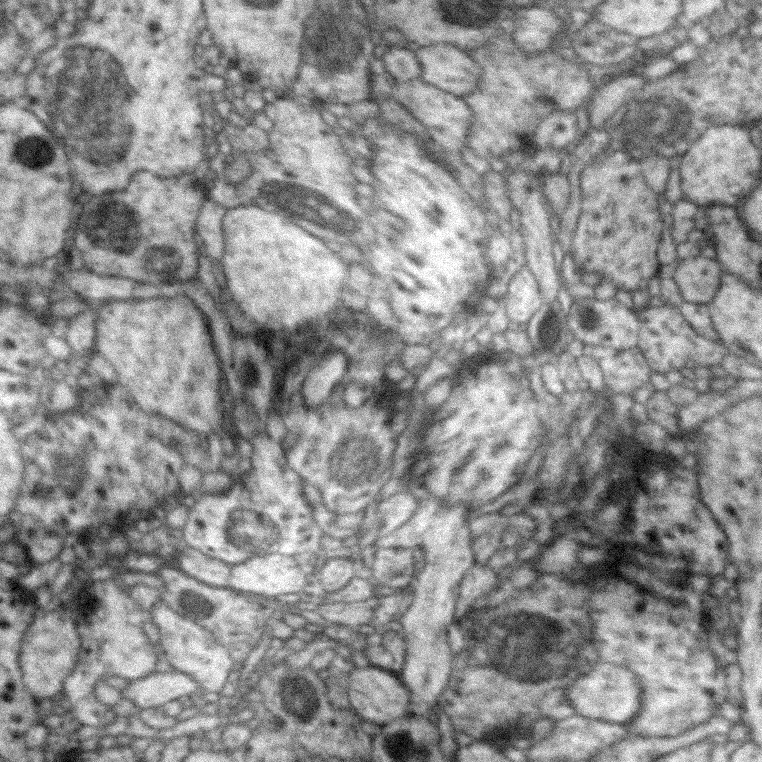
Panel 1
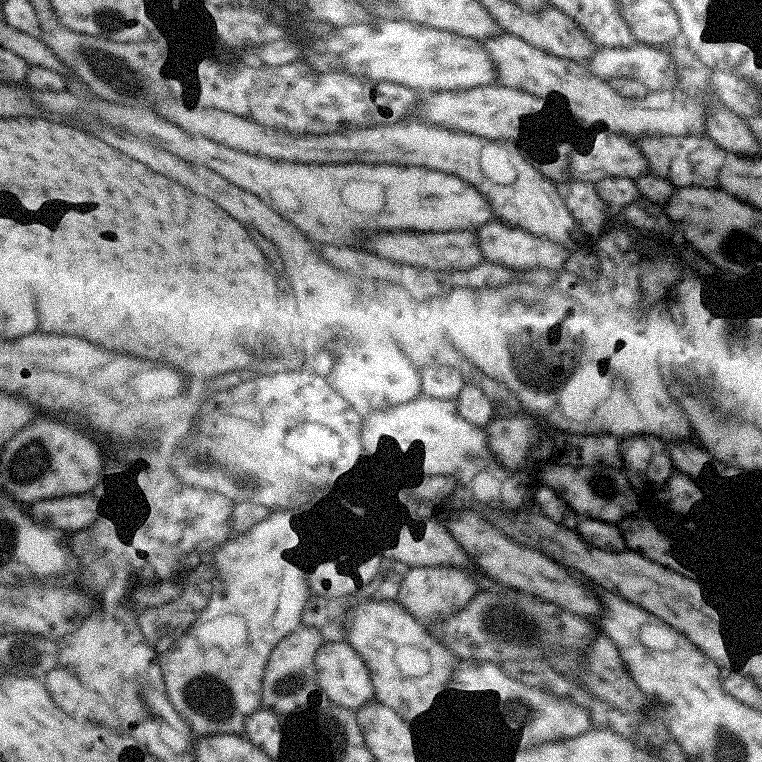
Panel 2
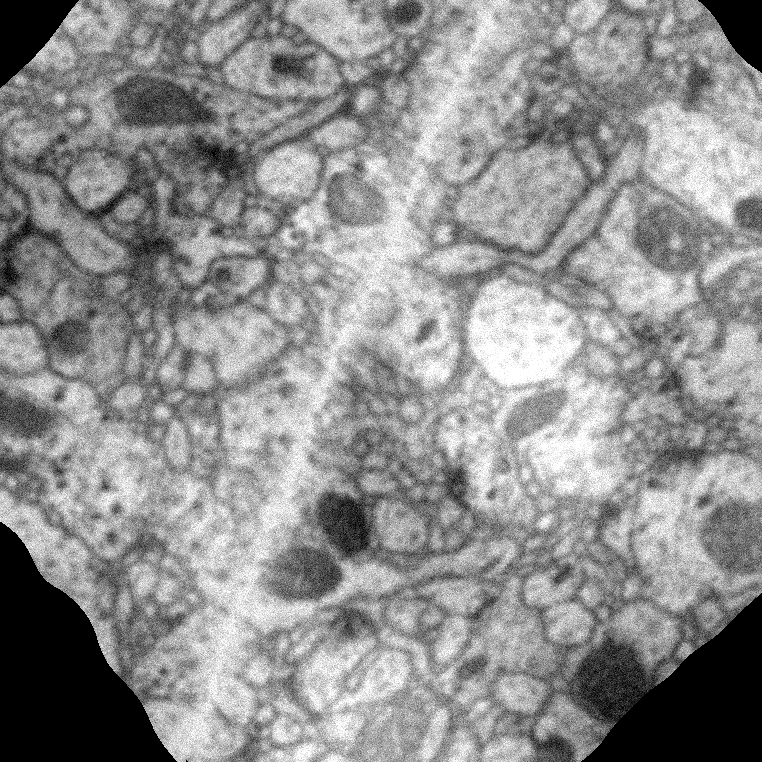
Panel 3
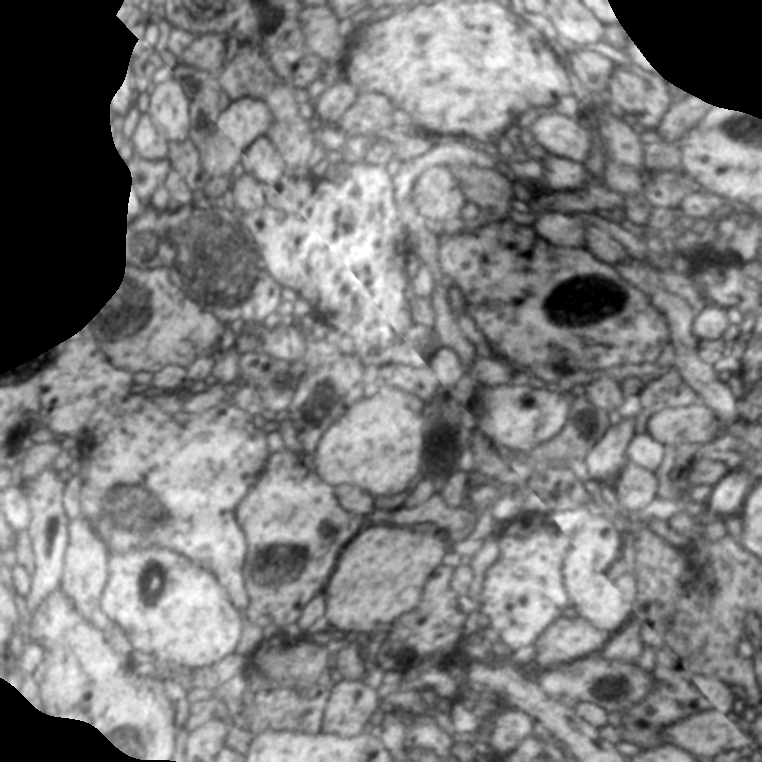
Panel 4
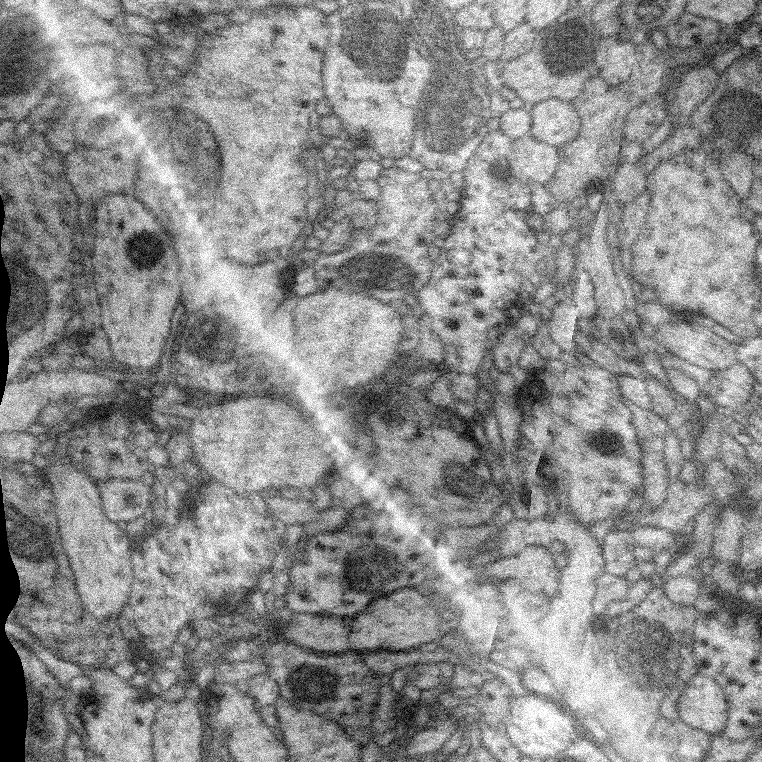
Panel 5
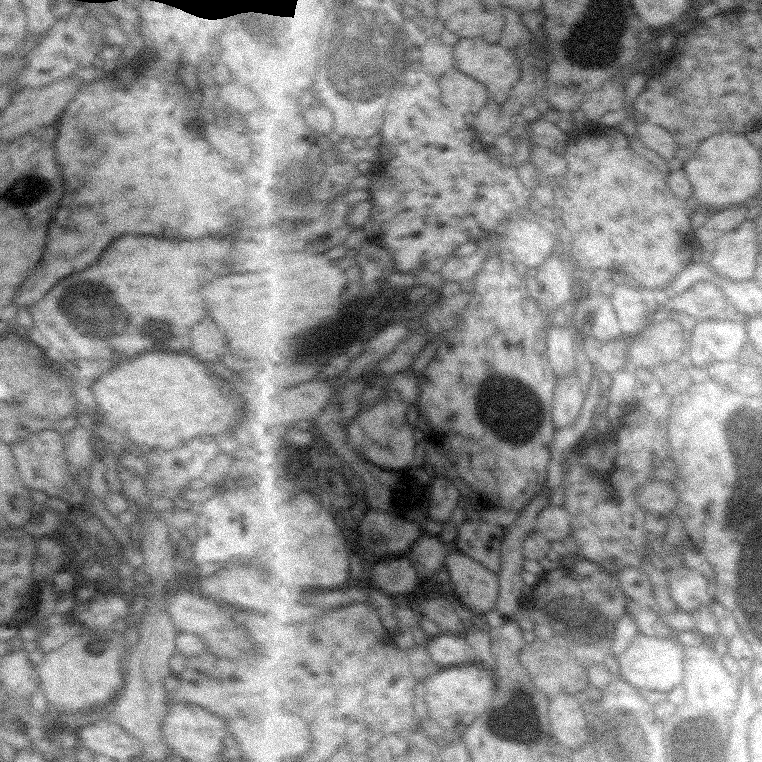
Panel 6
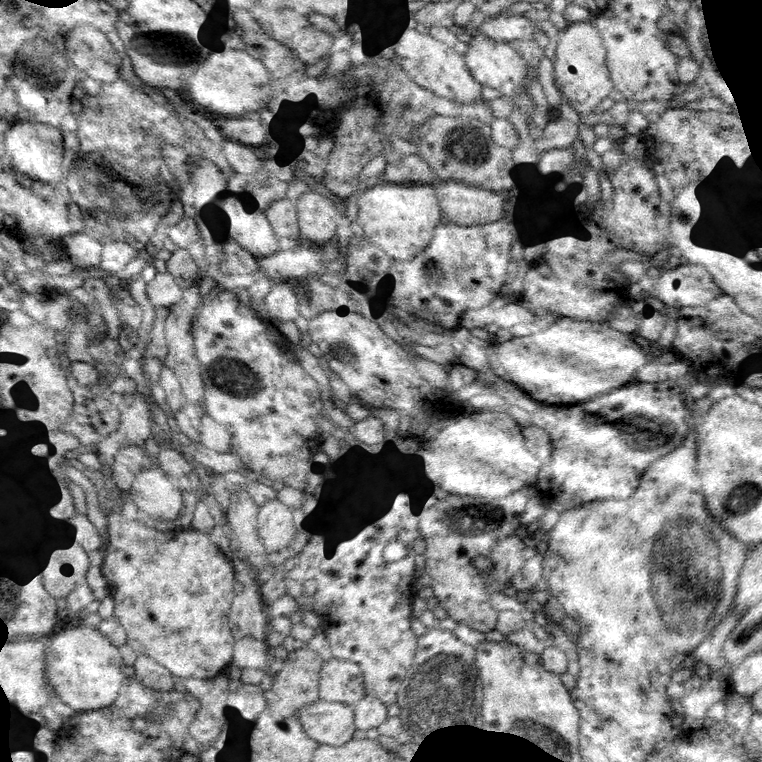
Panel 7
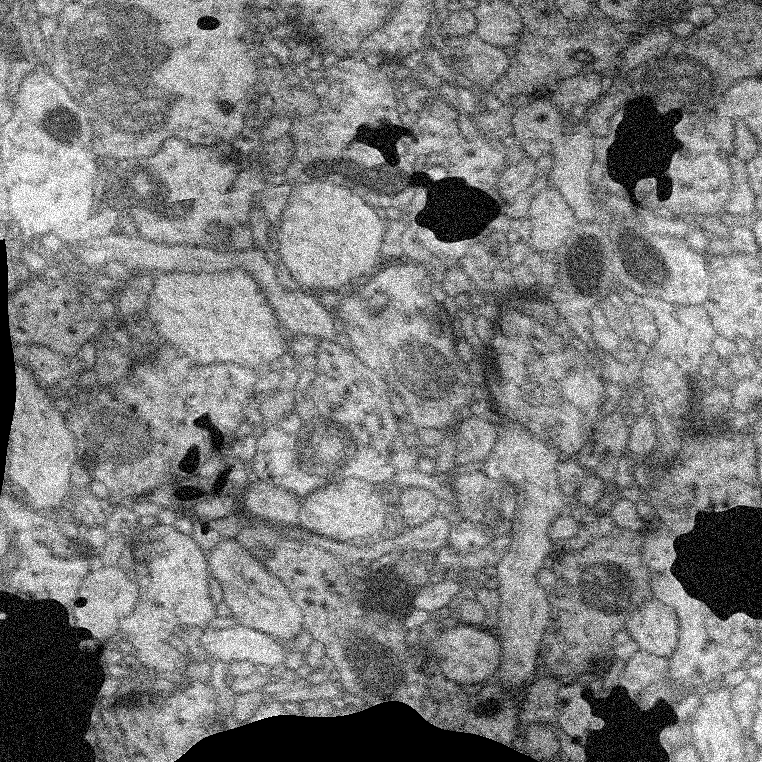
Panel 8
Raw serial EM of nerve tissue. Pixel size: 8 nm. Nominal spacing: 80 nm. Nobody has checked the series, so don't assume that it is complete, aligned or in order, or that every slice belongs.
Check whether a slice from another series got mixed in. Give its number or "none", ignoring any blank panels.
2

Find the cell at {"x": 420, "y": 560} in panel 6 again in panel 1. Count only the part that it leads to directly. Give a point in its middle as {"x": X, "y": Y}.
{"x": 360, "y": 589}

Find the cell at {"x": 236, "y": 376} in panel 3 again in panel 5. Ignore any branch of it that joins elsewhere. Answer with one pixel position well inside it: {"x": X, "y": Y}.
{"x": 565, "y": 626}

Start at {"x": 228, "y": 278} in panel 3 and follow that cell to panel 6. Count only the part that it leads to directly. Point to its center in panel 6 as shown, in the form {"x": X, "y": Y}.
{"x": 477, "y": 587}

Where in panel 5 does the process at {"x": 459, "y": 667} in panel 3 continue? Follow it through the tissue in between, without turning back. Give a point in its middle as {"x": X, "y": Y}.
{"x": 612, "y": 118}

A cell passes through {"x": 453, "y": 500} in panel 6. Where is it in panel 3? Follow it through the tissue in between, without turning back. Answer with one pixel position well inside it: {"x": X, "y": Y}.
{"x": 285, "y": 306}

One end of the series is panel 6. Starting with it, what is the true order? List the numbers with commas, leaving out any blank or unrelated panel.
6, 4, 7, 5, 1, 8, 3

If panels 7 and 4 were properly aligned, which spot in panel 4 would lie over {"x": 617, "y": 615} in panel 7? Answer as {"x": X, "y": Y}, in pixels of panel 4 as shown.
{"x": 154, "y": 443}

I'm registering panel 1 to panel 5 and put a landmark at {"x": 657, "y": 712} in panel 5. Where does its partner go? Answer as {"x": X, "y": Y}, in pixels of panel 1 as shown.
{"x": 542, "y": 705}

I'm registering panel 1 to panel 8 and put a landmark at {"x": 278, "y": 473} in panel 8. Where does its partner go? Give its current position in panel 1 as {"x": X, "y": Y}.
{"x": 210, "y": 545}

